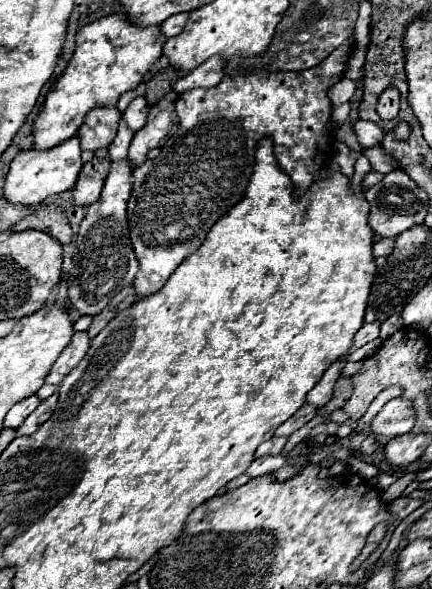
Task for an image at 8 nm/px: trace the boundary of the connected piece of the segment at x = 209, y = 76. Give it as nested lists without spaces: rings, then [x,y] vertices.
[[[214,56],[206,60],[202,66],[198,66],[196,70],[188,72],[184,78],[180,78],[174,84],[174,92],[182,94],[184,90],[190,90],[190,88],[214,88],[224,78],[222,70],[224,70],[224,62]]]

